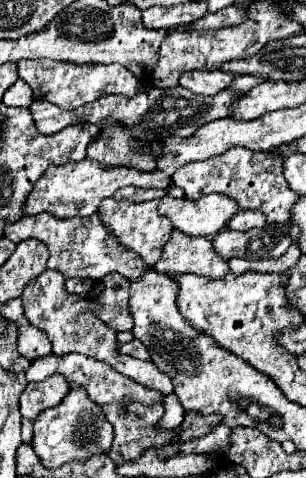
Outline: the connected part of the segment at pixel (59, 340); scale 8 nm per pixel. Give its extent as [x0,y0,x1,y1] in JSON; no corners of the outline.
[23,269,173,395]

